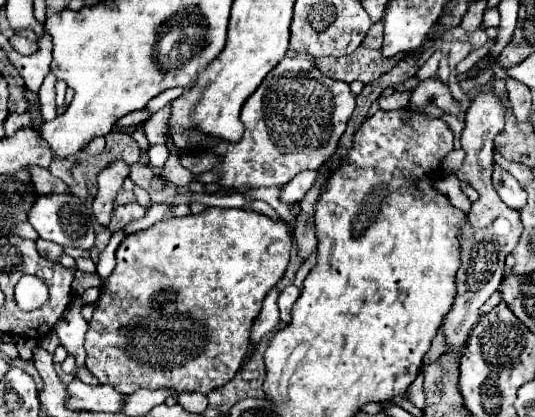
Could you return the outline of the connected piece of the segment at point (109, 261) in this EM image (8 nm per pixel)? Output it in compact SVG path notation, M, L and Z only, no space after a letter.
M122 229L116 231L116 233L112 235L108 247L106 247L106 249L102 251L102 255L100 255L100 261L98 261L98 265L96 265L96 271L98 271L98 277L100 277L100 289L104 289L108 277L110 277L114 265L116 265L116 263L114 263L114 253L116 253L116 249L118 249L118 245L122 243L124 237L126 237L126 231L122 231Z

